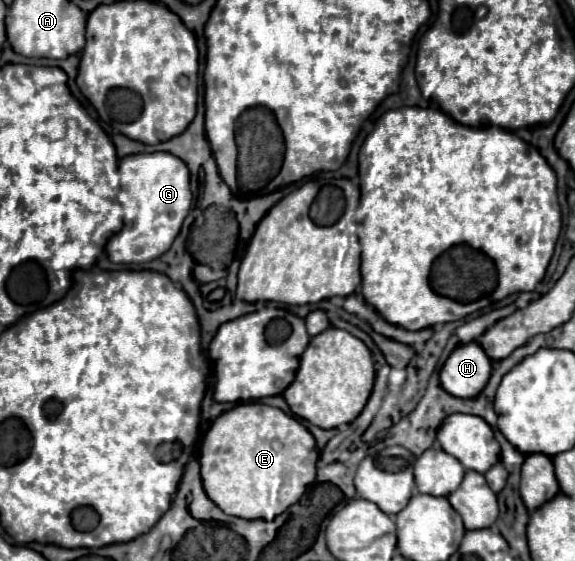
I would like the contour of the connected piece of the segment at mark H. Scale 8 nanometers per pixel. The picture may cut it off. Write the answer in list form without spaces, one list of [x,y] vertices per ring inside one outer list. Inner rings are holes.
[[[475,341],[459,345],[445,361],[439,379],[443,389],[455,397],[475,397],[491,375],[491,359]]]

